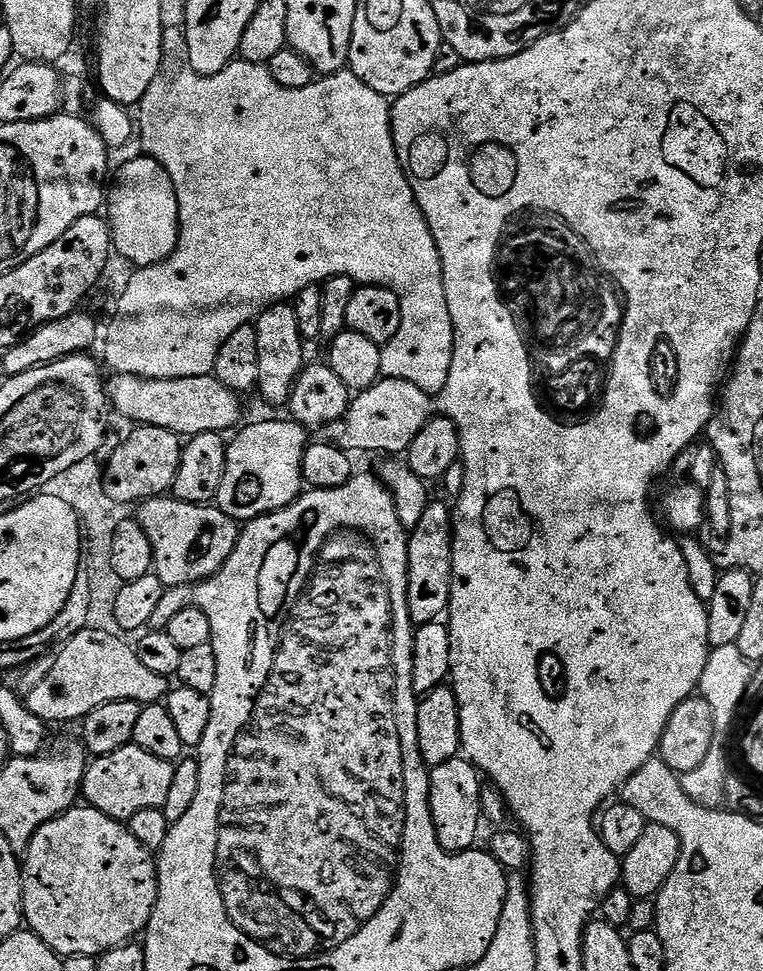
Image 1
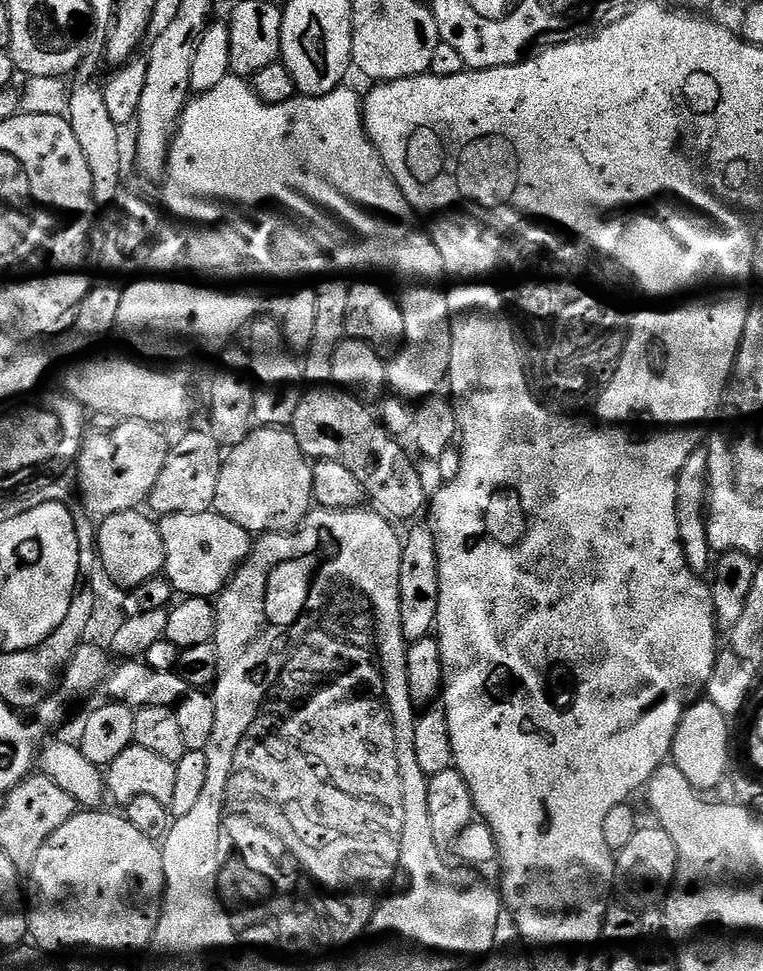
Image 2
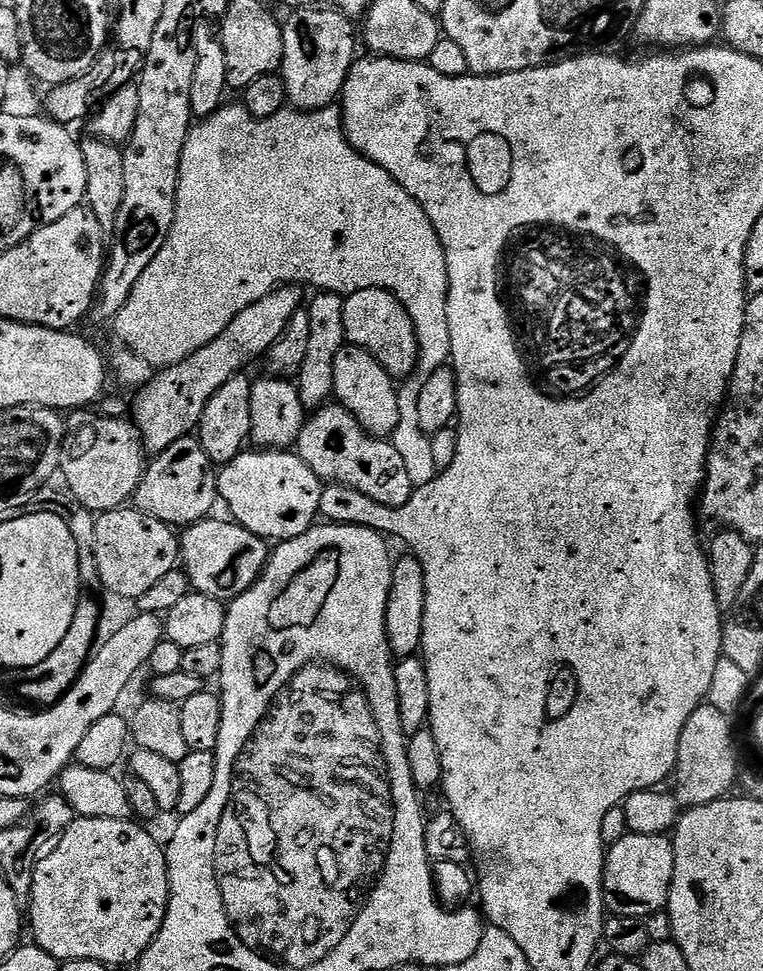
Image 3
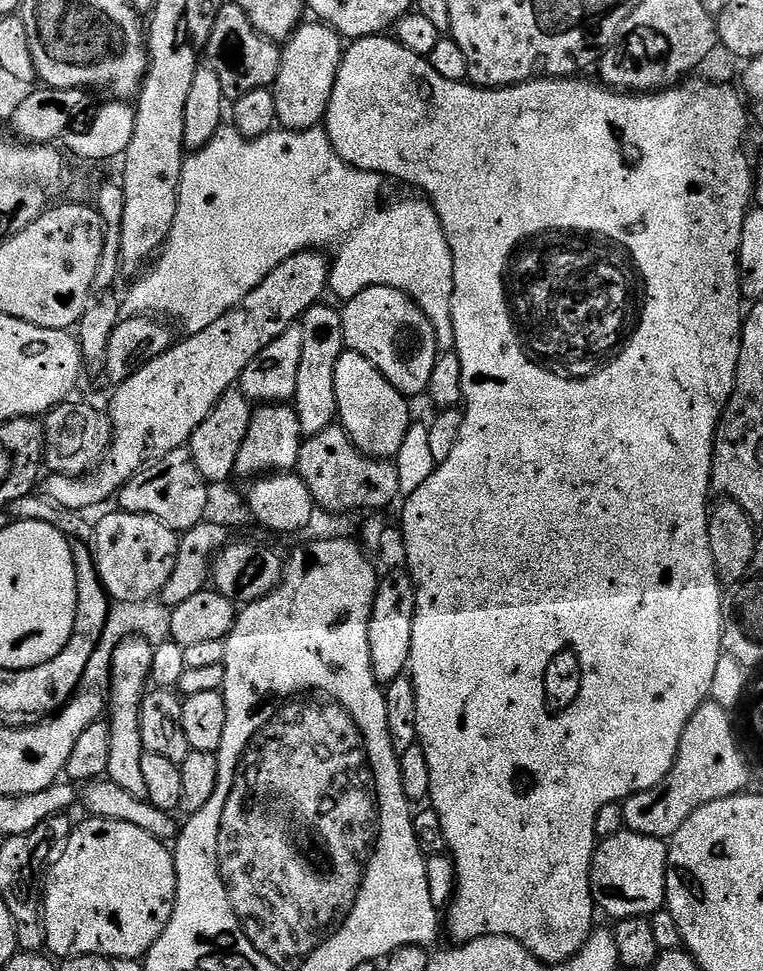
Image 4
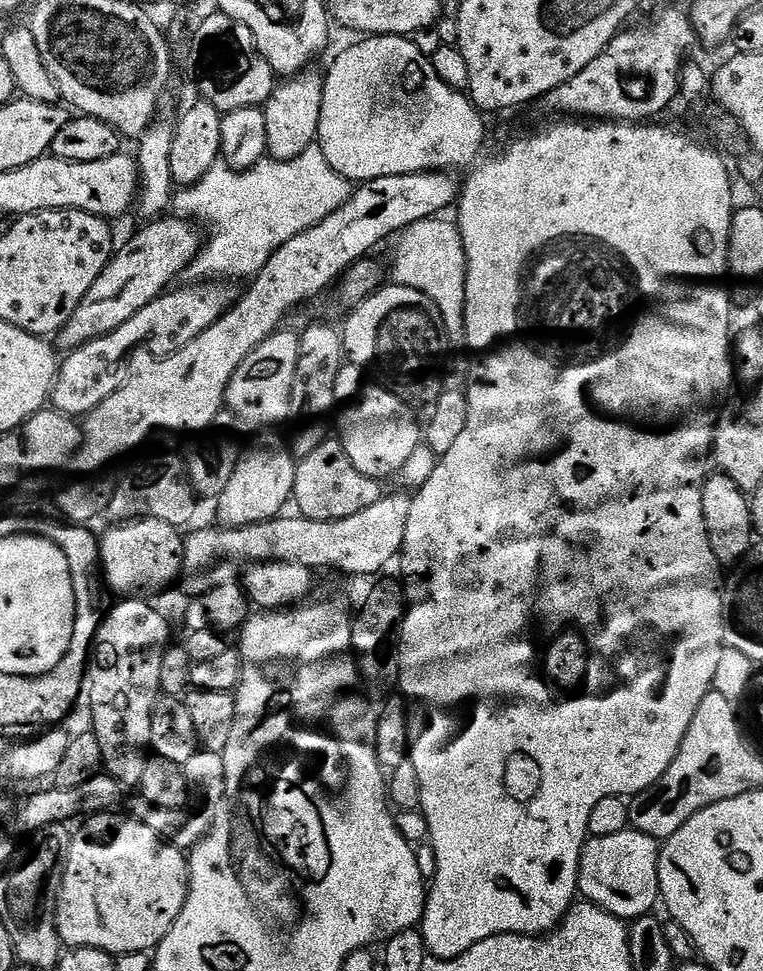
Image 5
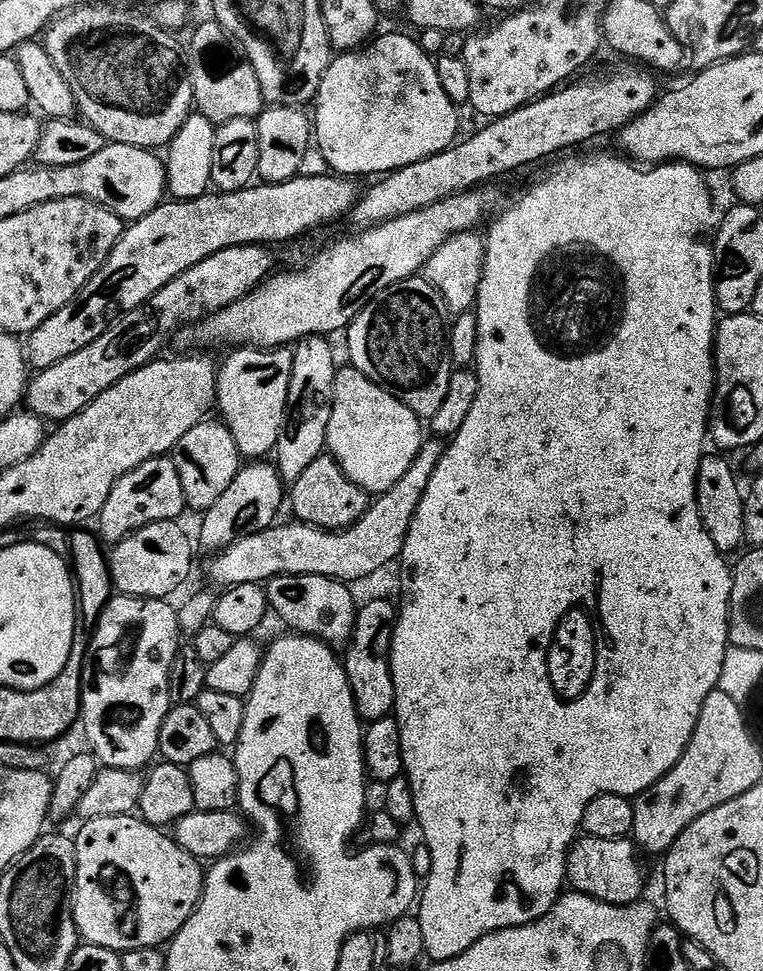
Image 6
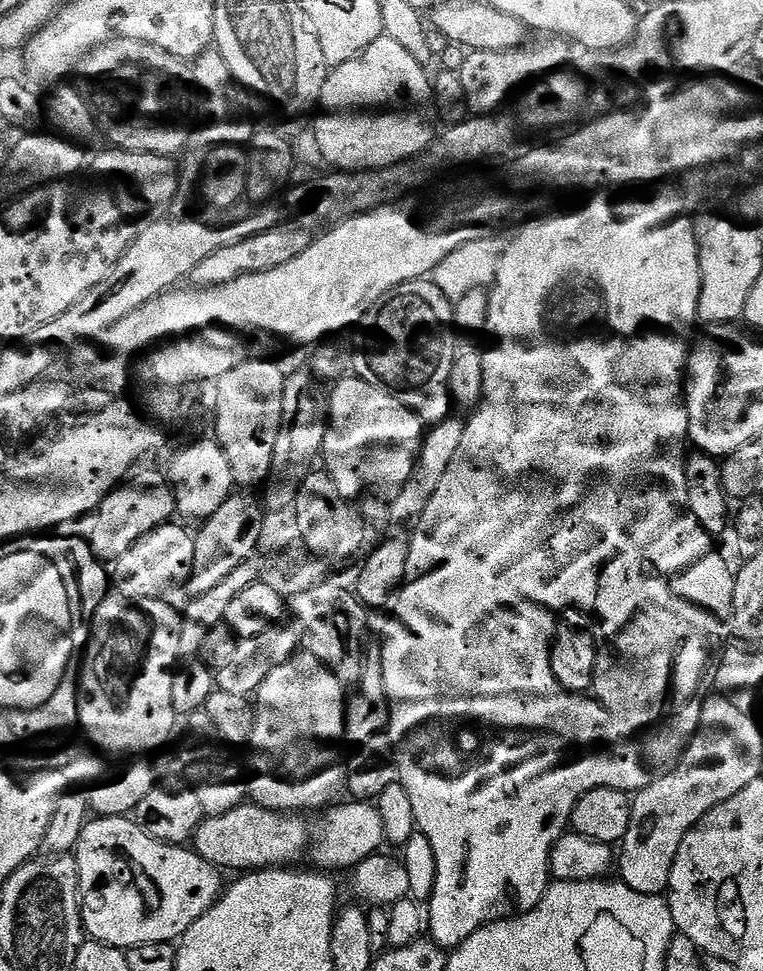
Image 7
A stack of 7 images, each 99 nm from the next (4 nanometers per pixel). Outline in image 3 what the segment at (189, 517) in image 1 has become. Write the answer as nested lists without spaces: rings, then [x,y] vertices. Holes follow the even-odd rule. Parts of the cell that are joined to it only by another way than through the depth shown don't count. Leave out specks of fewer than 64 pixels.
[[[209,518],[183,529],[180,541],[182,570],[195,591],[213,596],[216,600],[231,601],[260,577],[268,562],[270,548],[261,536],[255,536],[231,519]]]

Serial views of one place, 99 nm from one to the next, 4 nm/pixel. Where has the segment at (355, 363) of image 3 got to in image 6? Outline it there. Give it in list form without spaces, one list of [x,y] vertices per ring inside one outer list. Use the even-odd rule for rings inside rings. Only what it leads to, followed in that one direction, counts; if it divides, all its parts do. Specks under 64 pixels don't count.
[[[351,366],[341,367],[336,374],[336,391],[332,394],[332,413],[328,423],[327,451],[339,462],[340,469],[362,491],[369,494],[379,494],[390,490],[410,470],[414,458],[420,452],[422,437],[420,437],[421,417],[414,414],[398,398],[391,396],[385,388],[380,388],[370,378],[366,378]]]

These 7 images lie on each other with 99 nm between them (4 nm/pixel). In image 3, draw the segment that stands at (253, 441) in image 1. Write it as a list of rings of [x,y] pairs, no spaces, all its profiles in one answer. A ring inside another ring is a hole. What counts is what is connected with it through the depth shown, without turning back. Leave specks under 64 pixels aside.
[[[244,450],[239,456],[233,458],[228,464],[223,465],[219,469],[216,477],[216,490],[222,504],[228,507],[227,515],[231,517],[237,524],[241,524],[246,530],[250,530],[255,536],[261,536],[266,542],[283,542],[285,540],[293,540],[302,534],[306,534],[317,523],[320,516],[320,494],[322,491],[322,481],[314,474],[314,470],[310,470],[310,466],[306,466],[306,462],[302,462],[300,457],[292,450]]]

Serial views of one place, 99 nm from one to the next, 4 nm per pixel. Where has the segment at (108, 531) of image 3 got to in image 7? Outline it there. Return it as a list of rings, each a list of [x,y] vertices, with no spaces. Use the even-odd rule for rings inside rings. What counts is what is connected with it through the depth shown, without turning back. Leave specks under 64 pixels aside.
[[[180,522],[160,524],[138,538],[138,542],[134,542],[126,554],[114,561],[115,591],[130,598],[164,598],[169,595],[167,592],[171,588],[176,588],[179,584],[181,587],[192,574],[196,545],[193,533],[188,533],[183,527],[185,525]]]

